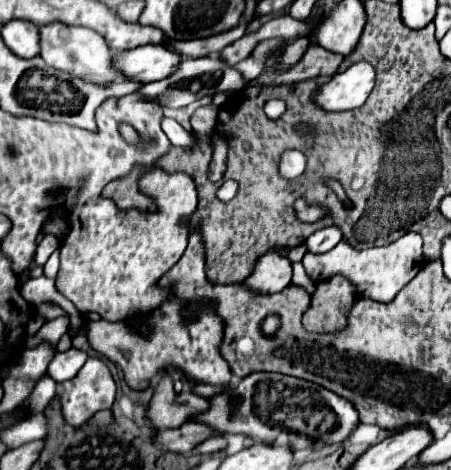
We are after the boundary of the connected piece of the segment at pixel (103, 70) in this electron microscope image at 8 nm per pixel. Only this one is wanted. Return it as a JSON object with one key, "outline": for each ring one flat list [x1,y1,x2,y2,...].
{"outline":[[61,23,41,27,39,33,41,33,41,59,49,67,73,73,73,77,81,77,95,85,107,85,127,79,119,69,113,69,113,51,99,33,85,27,69,27]]}

